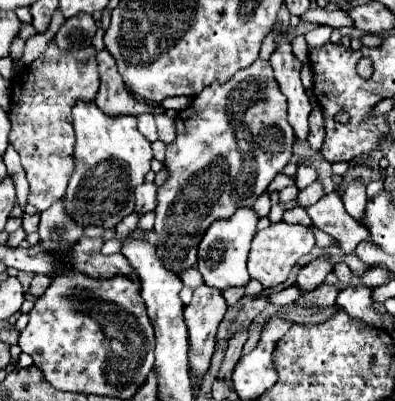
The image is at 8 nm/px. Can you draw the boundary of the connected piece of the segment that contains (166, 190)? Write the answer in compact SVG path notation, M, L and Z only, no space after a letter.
M256 60L252 66L236 72L232 80L224 84L212 84L204 88L186 110L176 116L176 140L168 144L166 168L170 170L168 180L158 188L156 206L156 234L158 234L158 254L162 262L172 272L196 266L196 248L208 230L208 226L218 218L228 218L240 206L252 206L256 198L268 188L278 172L292 158L294 132L288 124L286 96L276 84L270 62Z

